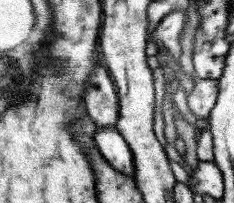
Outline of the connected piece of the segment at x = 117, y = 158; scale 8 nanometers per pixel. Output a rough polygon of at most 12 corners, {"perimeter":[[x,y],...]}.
{"perimeter":[[98,127],[99,152],[135,180],[135,155],[117,127]]}

